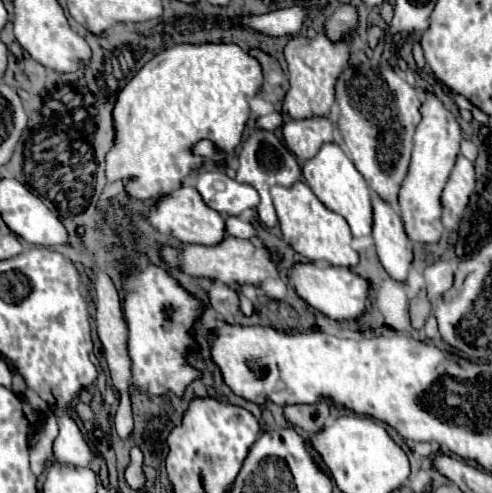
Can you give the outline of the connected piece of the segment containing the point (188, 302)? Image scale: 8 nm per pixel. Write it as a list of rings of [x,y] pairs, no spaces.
[[[148,265],[140,275],[130,275],[124,281],[124,317],[128,325],[128,353],[132,359],[132,383],[138,389],[144,389],[154,395],[162,395],[164,391],[170,391],[174,395],[182,395],[184,387],[198,377],[198,371],[188,365],[185,354],[189,348],[196,347],[191,334],[194,319],[200,317],[200,303],[188,295],[186,290],[172,277],[166,268]]]

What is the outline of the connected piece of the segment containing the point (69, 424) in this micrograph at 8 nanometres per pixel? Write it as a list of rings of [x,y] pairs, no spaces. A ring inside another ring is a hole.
[[[60,413],[58,427],[60,427],[60,435],[54,441],[56,461],[66,465],[72,463],[74,467],[88,467],[96,459],[96,453],[88,445],[78,423],[68,413]]]

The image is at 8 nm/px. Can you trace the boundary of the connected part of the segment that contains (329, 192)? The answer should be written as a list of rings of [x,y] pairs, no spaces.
[[[324,143],[320,151],[308,159],[302,167],[302,175],[306,185],[314,191],[314,195],[334,213],[342,215],[350,225],[354,237],[368,235],[372,231],[372,203],[370,203],[370,187],[348,159],[344,149],[338,143]]]

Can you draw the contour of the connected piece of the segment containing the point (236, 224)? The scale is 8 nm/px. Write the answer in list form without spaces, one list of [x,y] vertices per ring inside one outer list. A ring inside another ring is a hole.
[[[224,217],[224,223],[226,223],[226,235],[232,235],[232,237],[238,237],[238,239],[252,239],[256,233],[254,233],[254,227],[252,223],[248,221],[242,221],[240,217]]]

